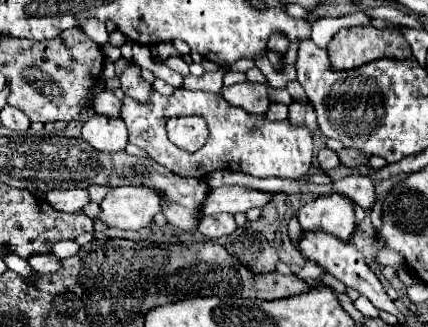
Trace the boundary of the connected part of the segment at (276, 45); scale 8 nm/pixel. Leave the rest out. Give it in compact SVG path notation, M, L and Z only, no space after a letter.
M269 37L269 51L273 53L281 53L285 55L287 49L289 49L289 41L285 41L285 37Z

